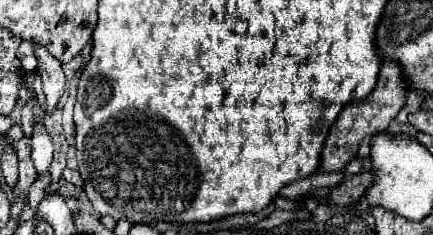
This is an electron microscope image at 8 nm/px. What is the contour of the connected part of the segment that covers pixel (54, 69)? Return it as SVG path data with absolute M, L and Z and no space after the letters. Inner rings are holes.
M36 45L36 59L38 59L38 75L42 77L42 85L44 85L44 97L46 97L46 115L52 115L58 107L58 101L64 93L64 71L62 71L62 63L58 59L54 59L42 45Z

